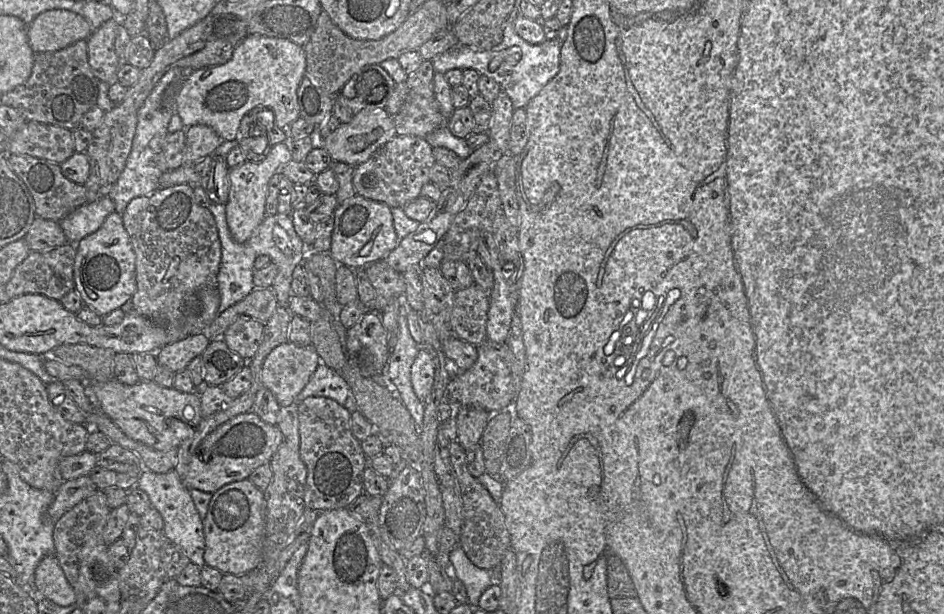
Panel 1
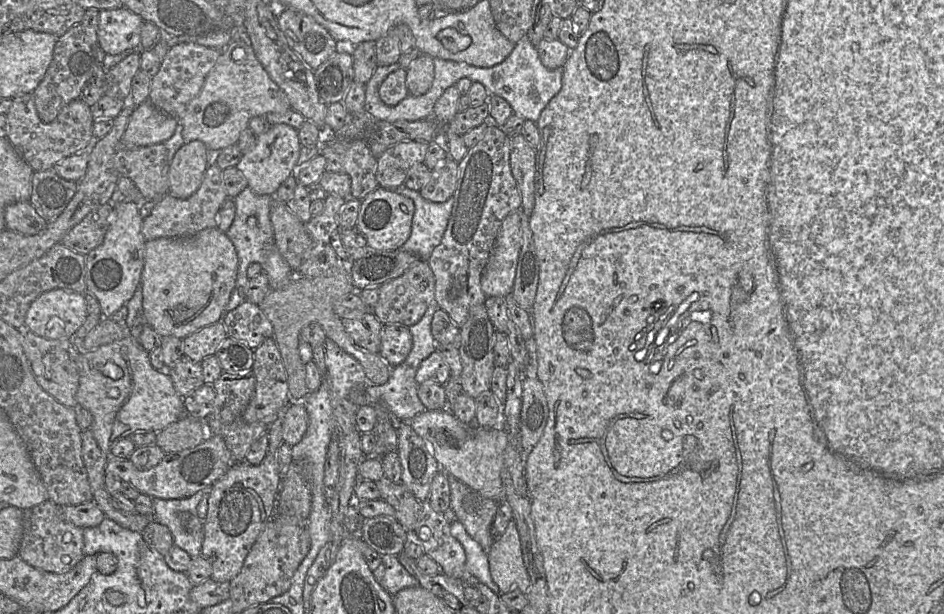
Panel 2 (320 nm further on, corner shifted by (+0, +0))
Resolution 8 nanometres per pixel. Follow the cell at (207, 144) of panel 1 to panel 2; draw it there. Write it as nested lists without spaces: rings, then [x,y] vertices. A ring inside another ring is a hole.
[[[200,140],[183,144],[176,152],[168,173],[169,193],[180,199],[186,199],[200,187],[208,168],[208,147]]]

